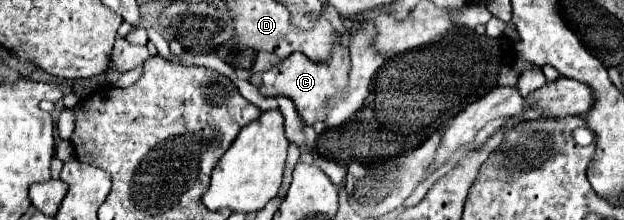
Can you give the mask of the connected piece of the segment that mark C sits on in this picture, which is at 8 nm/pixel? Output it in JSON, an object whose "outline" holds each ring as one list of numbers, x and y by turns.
{"outline":[[336,33,336,49,332,49,332,57,328,61,308,61,304,53,292,53,292,57,282,59,278,65,270,67,264,73,252,73,250,83,254,83,262,95,276,97,286,95,294,101,298,113,302,115,306,125,326,119,326,103,332,97,342,97,348,87,350,77,350,51,340,33]]}

